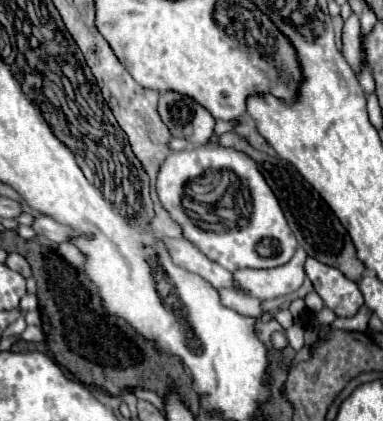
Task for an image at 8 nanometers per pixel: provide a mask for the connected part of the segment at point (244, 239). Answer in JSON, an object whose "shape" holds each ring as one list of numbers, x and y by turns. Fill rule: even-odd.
{"shape":[[198,145,194,149,172,151,158,167,156,193,162,207,182,227,184,237,190,243,194,243,208,259,212,259,214,263,222,265,224,269,232,273,242,267,268,269,268,267,284,265,292,259,298,247,296,237,292,229,288,227,288,221,284,217,284,211,274,191,266,183,256,161,242,151,222,147,222,145,216,145,216,147]]}

